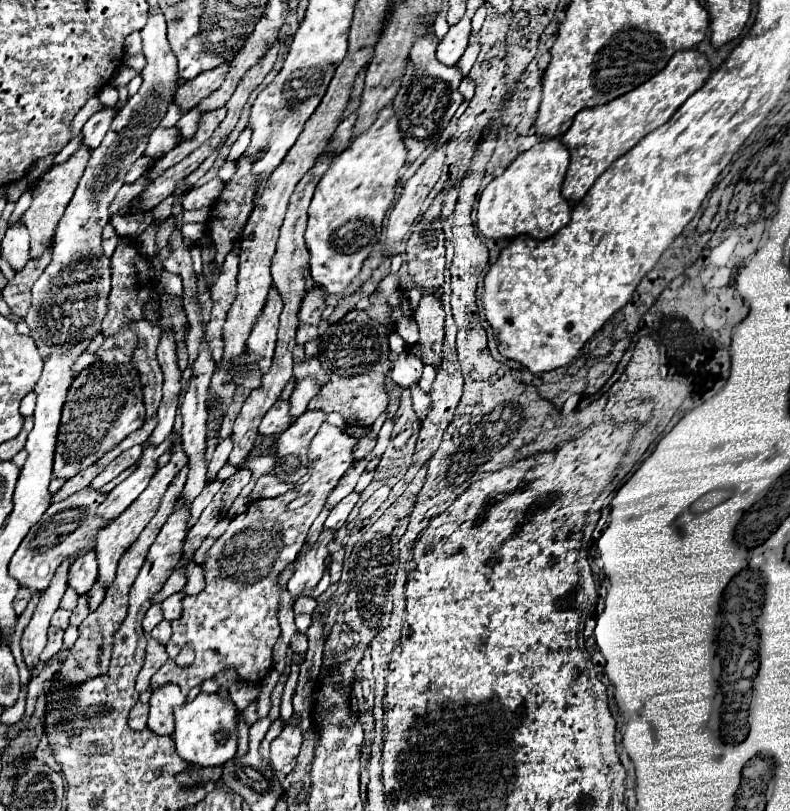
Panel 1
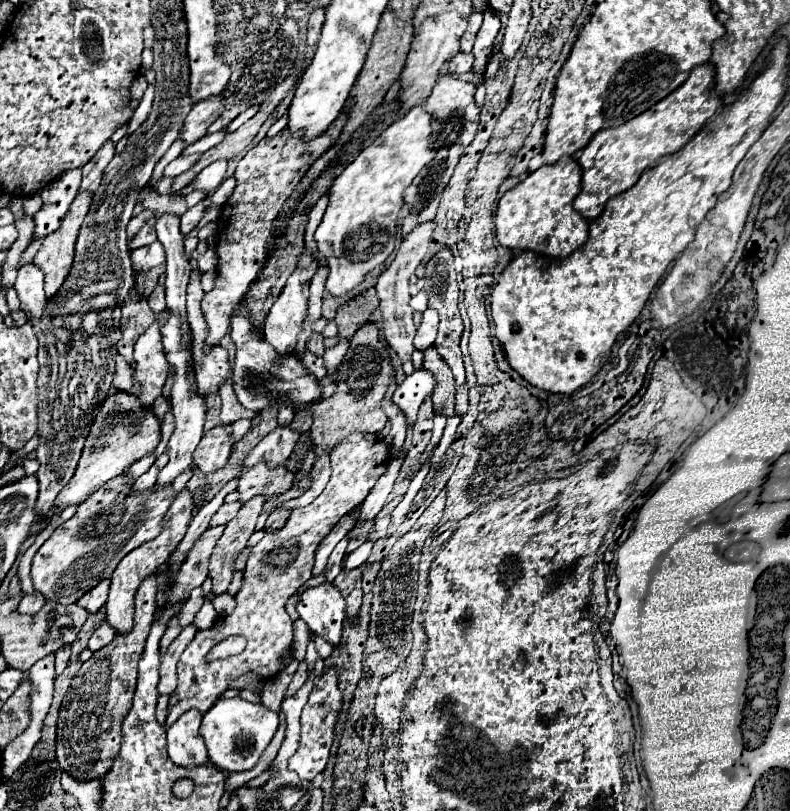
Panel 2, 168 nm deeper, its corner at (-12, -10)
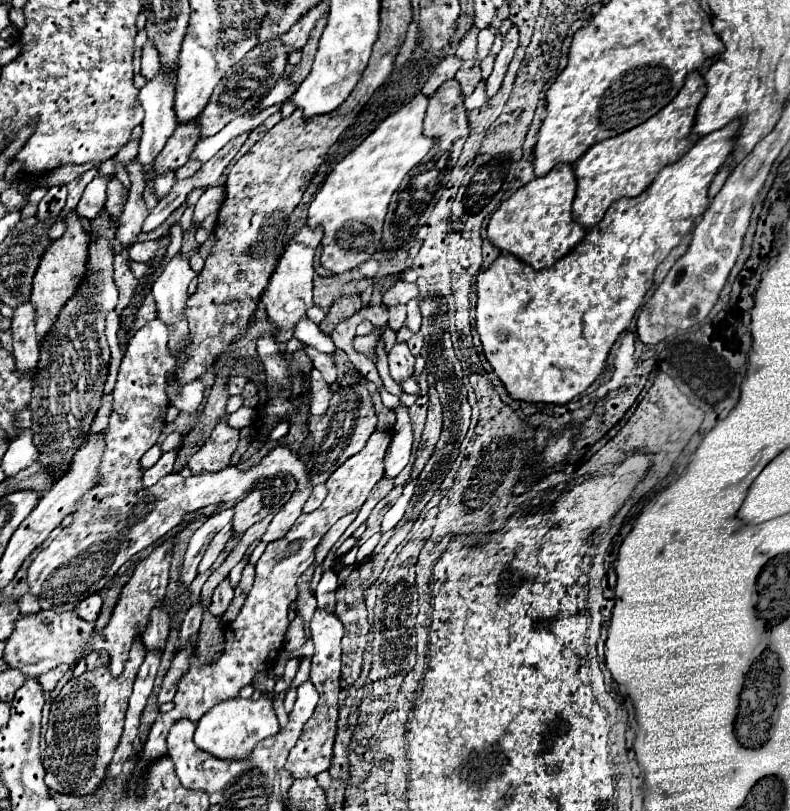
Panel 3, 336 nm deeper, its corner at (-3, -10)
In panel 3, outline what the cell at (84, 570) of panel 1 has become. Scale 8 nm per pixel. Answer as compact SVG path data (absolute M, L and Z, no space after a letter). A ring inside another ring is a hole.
M92 594L88 596L86 600L80 602L80 606L76 608L76 614L86 620L86 622L96 622L98 614L100 614L100 608L102 608L102 598L100 594Z

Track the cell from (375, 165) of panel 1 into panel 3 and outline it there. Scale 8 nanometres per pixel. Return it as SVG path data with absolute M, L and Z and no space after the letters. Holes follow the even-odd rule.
M418 94L398 112L390 114L356 150L344 156L328 174L324 186L308 208L308 226L322 226L322 266L344 274L370 260L382 246L382 222L392 194L402 178L428 154L432 140L422 134L428 96Z

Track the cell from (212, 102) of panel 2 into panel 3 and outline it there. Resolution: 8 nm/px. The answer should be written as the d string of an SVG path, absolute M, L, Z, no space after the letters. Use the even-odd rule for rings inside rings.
M198 122L178 124L178 128L170 136L168 144L160 152L160 156L156 156L156 160L154 160L156 174L168 174L168 172L174 172L180 166L184 166L198 140L200 140Z

